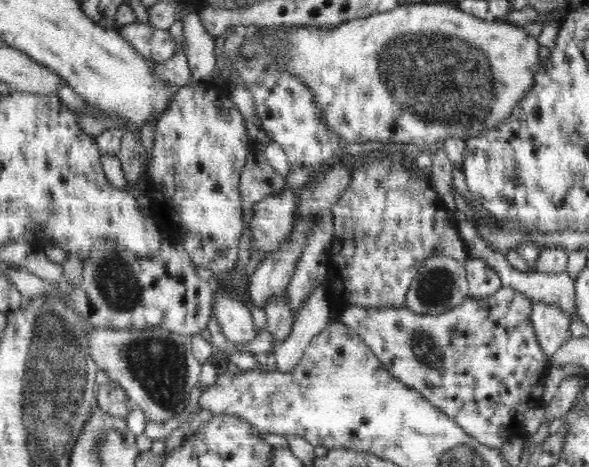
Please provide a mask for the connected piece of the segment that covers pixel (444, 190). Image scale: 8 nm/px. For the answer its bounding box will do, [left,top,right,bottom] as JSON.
[428,148,456,210]

